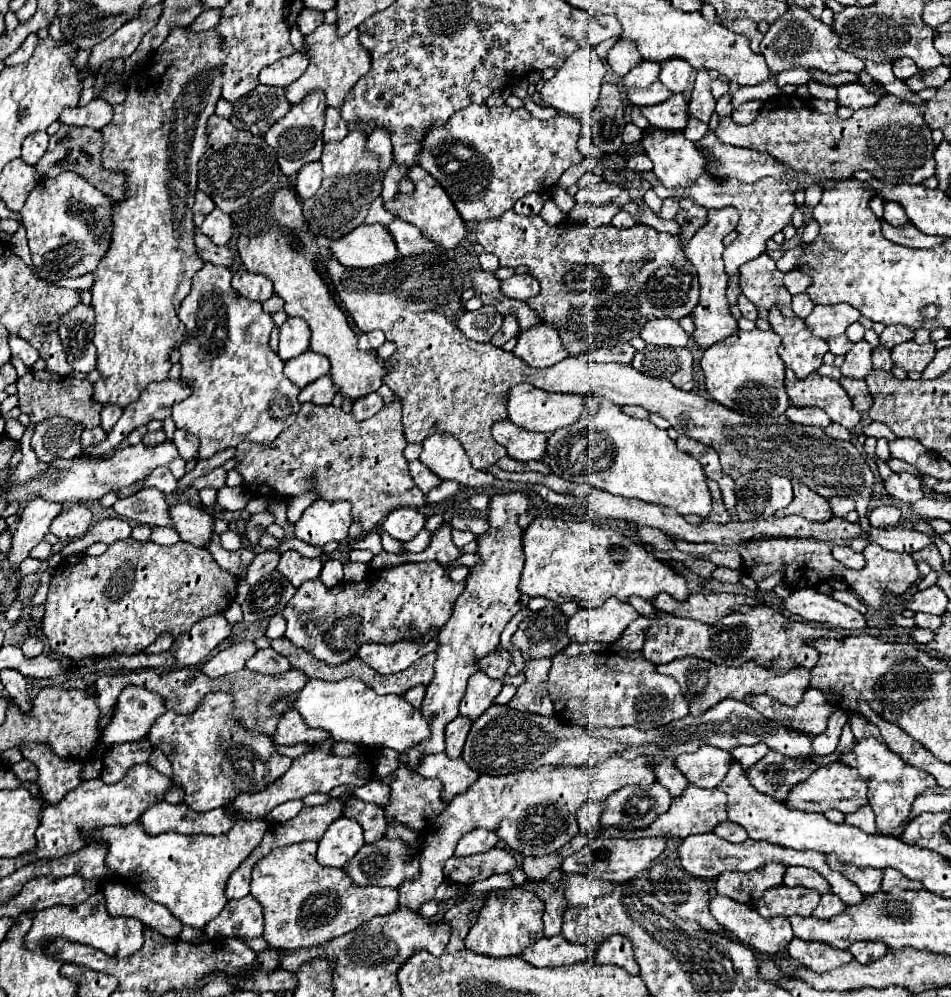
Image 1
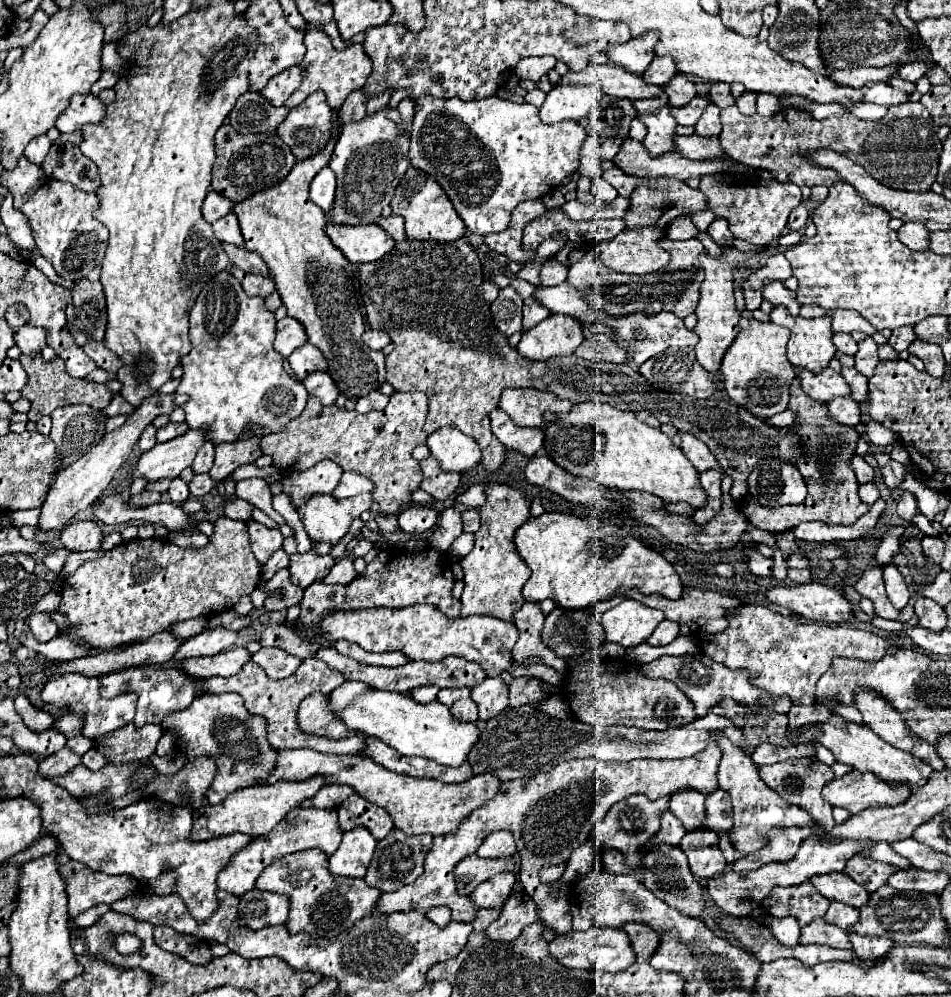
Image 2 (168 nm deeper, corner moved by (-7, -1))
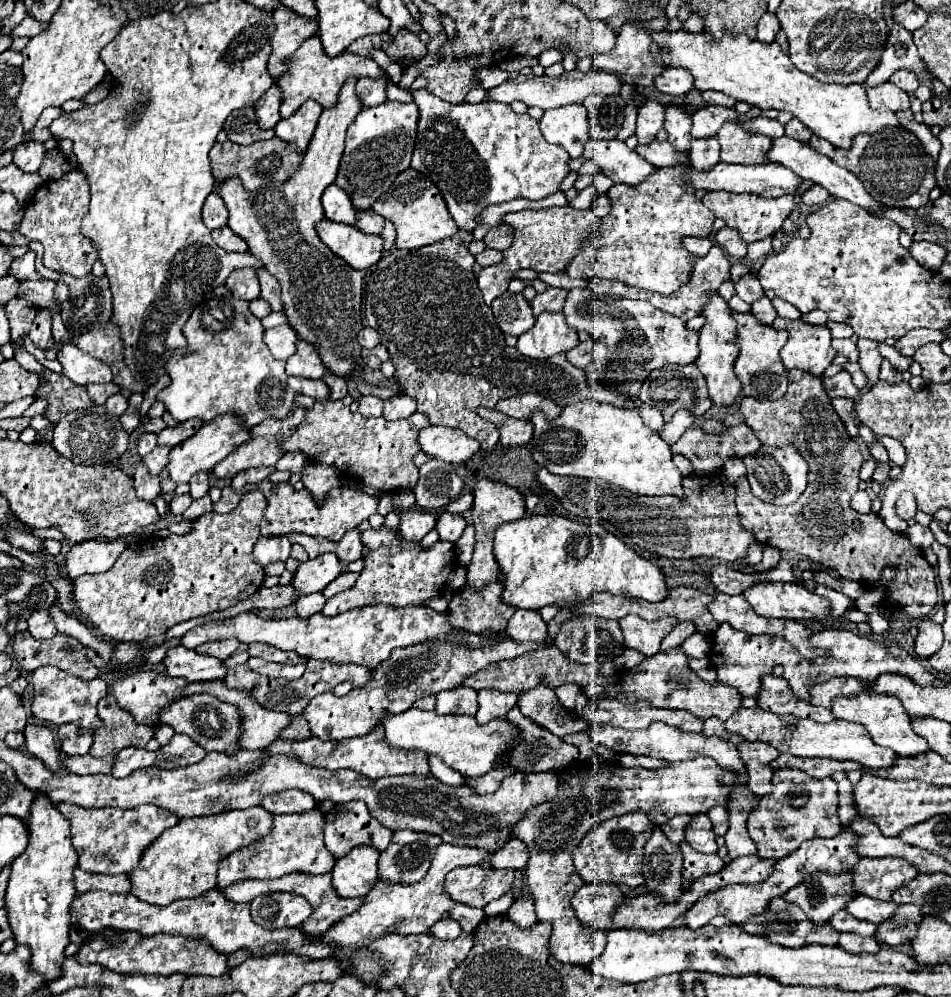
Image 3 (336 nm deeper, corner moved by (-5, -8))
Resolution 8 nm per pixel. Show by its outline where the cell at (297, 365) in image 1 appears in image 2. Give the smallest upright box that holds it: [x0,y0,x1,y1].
[289,343,327,379]

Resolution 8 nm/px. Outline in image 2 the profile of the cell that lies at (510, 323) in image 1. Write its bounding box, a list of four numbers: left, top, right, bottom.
[523,297,549,331]

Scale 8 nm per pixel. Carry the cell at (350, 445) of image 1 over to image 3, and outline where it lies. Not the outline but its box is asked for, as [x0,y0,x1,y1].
[279,402,429,492]

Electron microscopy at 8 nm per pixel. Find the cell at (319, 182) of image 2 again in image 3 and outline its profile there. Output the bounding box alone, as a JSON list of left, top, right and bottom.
[321,184,355,224]

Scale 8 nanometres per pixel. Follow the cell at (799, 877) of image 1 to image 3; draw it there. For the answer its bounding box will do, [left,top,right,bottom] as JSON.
[845,894,895,924]

